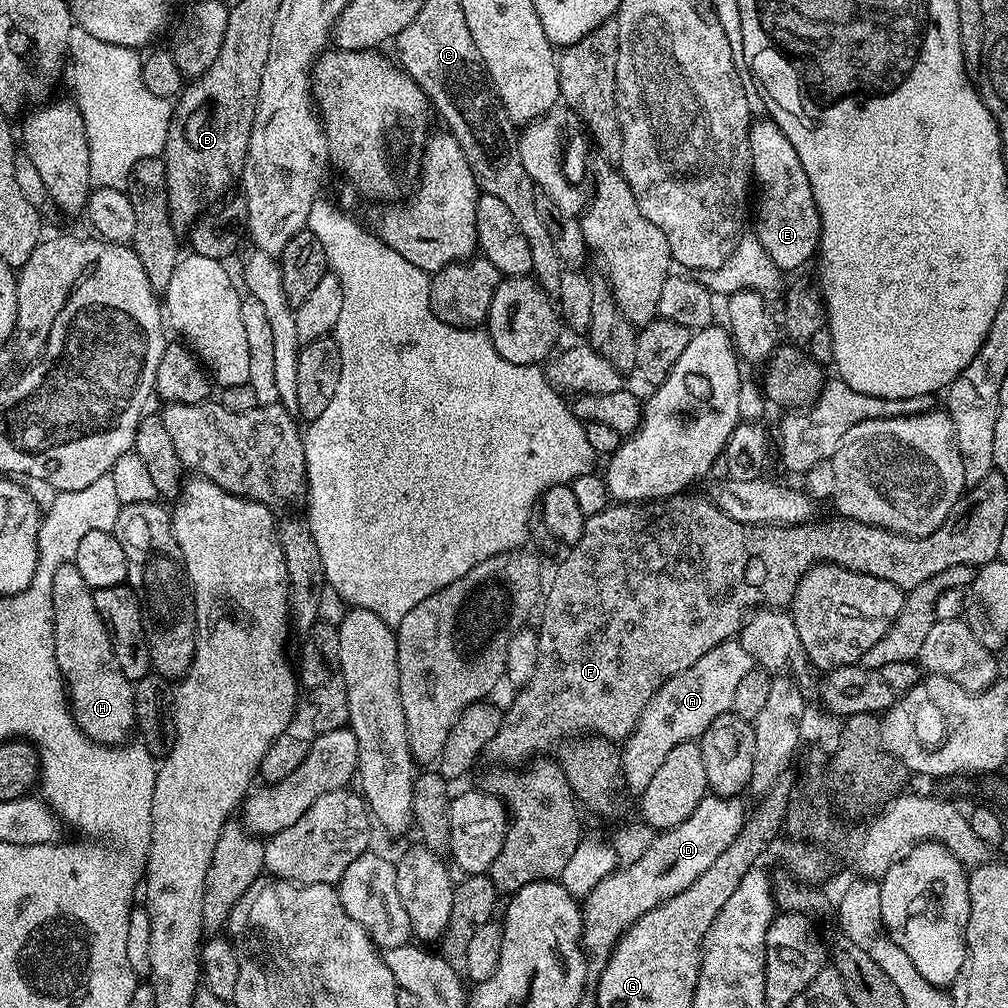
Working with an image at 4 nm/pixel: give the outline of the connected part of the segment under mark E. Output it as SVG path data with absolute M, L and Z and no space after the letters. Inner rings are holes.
M771 118L757 119L750 130L750 158L755 191L760 191L760 209L756 212L754 235L762 242L762 250L770 254L774 266L788 274L817 255L820 247L820 215L810 190L810 178L802 170L798 150L790 146L790 138Z

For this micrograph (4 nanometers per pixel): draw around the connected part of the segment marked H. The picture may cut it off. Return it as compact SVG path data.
M61 563L53 572L54 654L58 662L58 670L64 679L72 717L75 718L80 731L89 740L95 740L98 744L120 746L133 735L136 727L134 684L133 681L126 678L126 674L122 674L122 669L118 667L118 658L114 658L114 646L110 642L110 634L98 614L98 606L94 606L93 591L93 588L86 586L86 582L82 582L82 574L78 574L75 563Z

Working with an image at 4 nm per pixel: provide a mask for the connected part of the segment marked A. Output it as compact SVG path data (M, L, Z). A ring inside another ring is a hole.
M739 639L723 640L714 646L714 650L702 654L690 670L674 674L674 678L667 680L652 695L646 710L642 710L638 718L635 730L623 741L619 753L623 783L624 780L628 783L633 794L644 792L646 786L650 786L650 778L654 778L658 766L662 766L662 758L666 758L674 746L699 741L714 718L732 711L734 693L752 667L752 658L742 648Z

